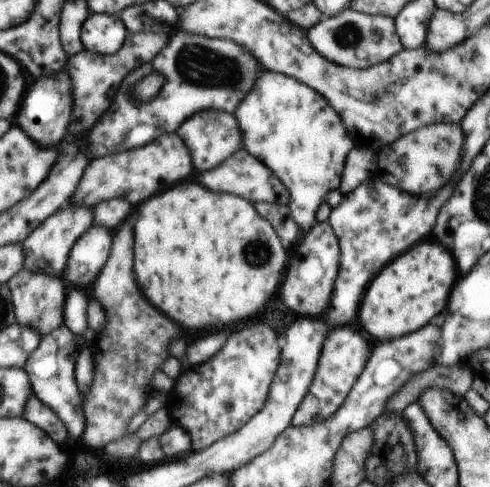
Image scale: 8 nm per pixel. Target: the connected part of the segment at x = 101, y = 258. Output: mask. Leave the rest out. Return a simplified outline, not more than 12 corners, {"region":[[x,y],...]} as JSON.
{"region":[[91,226],[68,255],[72,286],[96,280],[108,260],[112,234]]}

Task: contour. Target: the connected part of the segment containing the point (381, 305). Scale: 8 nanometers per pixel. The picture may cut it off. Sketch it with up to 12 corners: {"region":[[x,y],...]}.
{"region":[[418,244],[372,280],[358,320],[376,340],[446,308],[456,264]]}

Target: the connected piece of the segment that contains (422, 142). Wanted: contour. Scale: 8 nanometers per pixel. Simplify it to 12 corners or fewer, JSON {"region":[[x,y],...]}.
{"region":[[460,124],[406,134],[380,156],[388,184],[432,196],[462,162]]}

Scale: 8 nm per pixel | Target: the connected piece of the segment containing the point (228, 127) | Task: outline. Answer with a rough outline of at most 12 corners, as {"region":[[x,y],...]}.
{"region":[[200,112],[178,128],[198,172],[242,149],[232,113]]}

